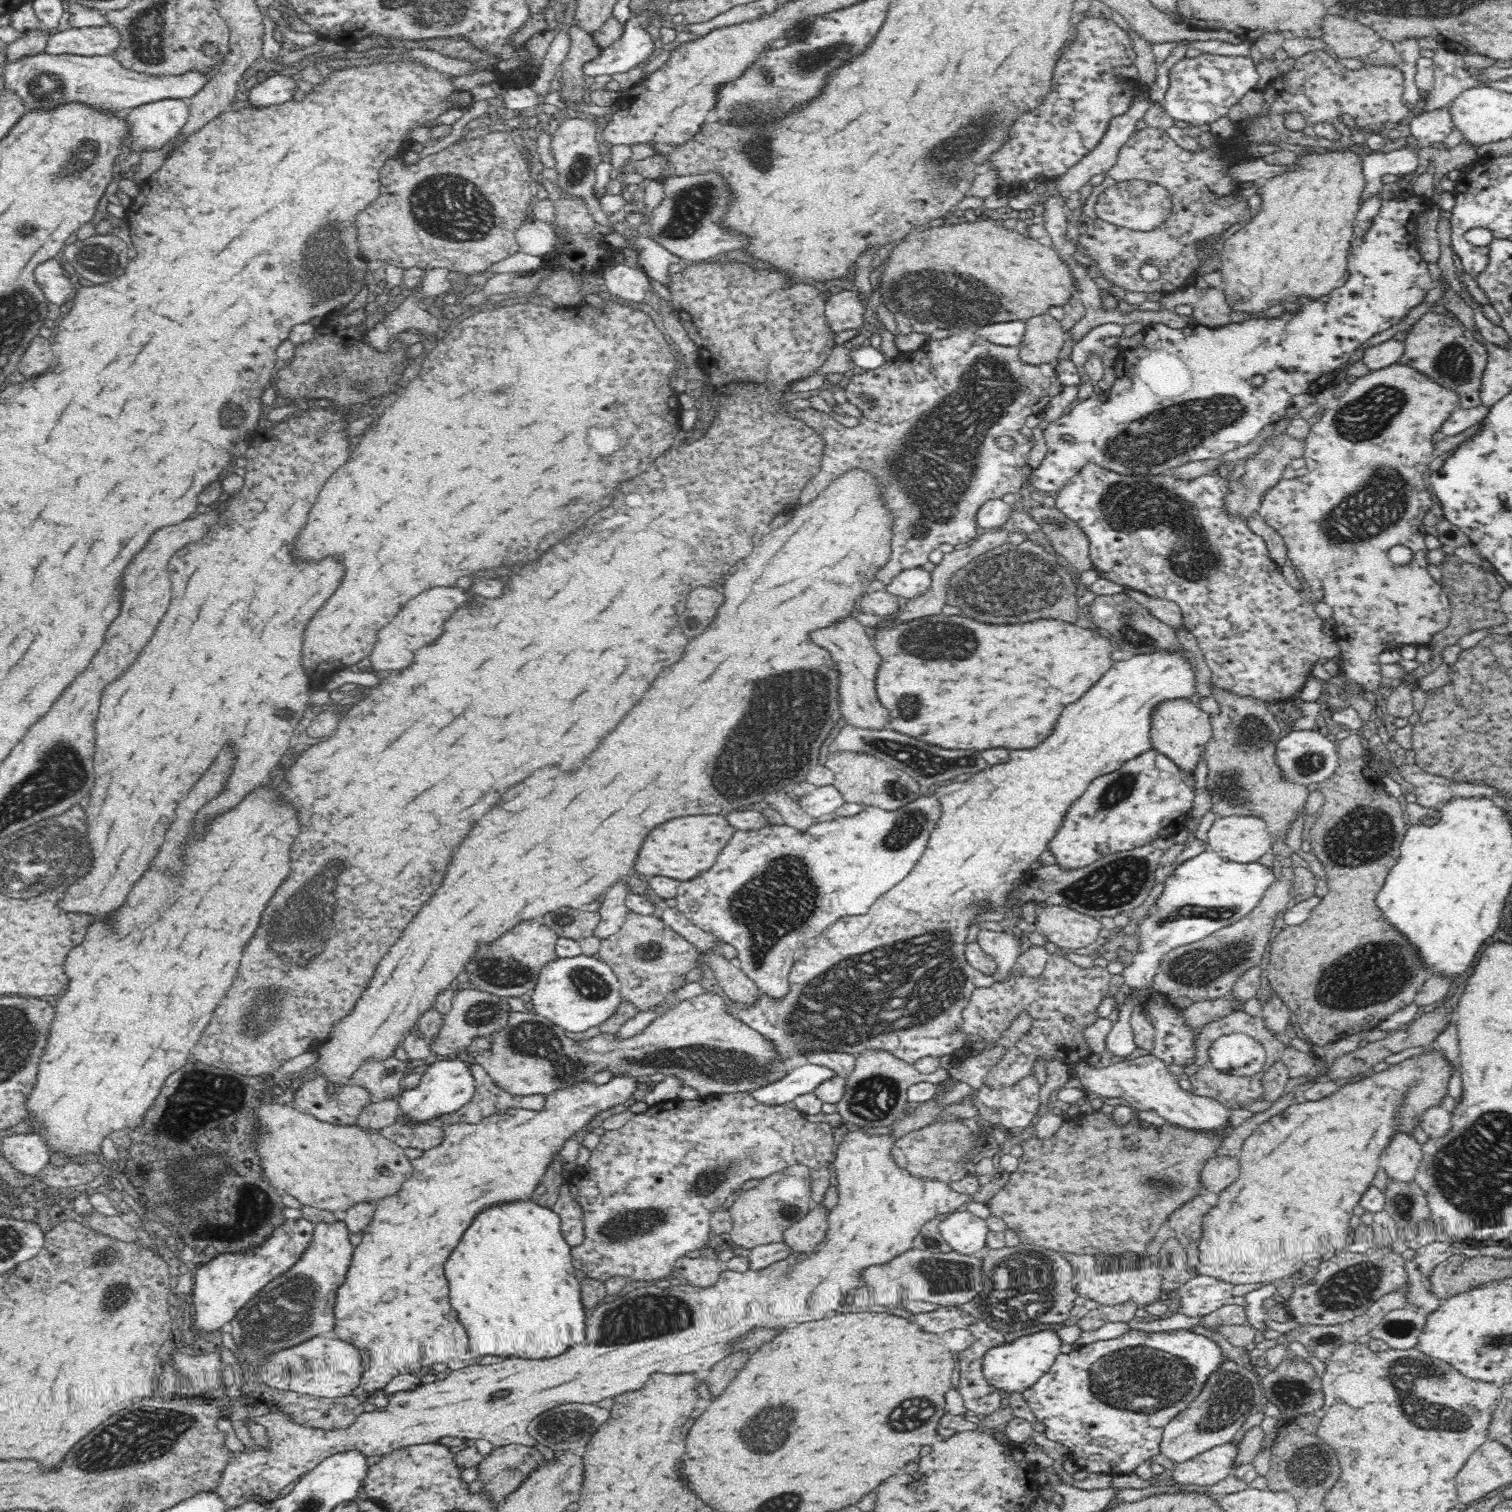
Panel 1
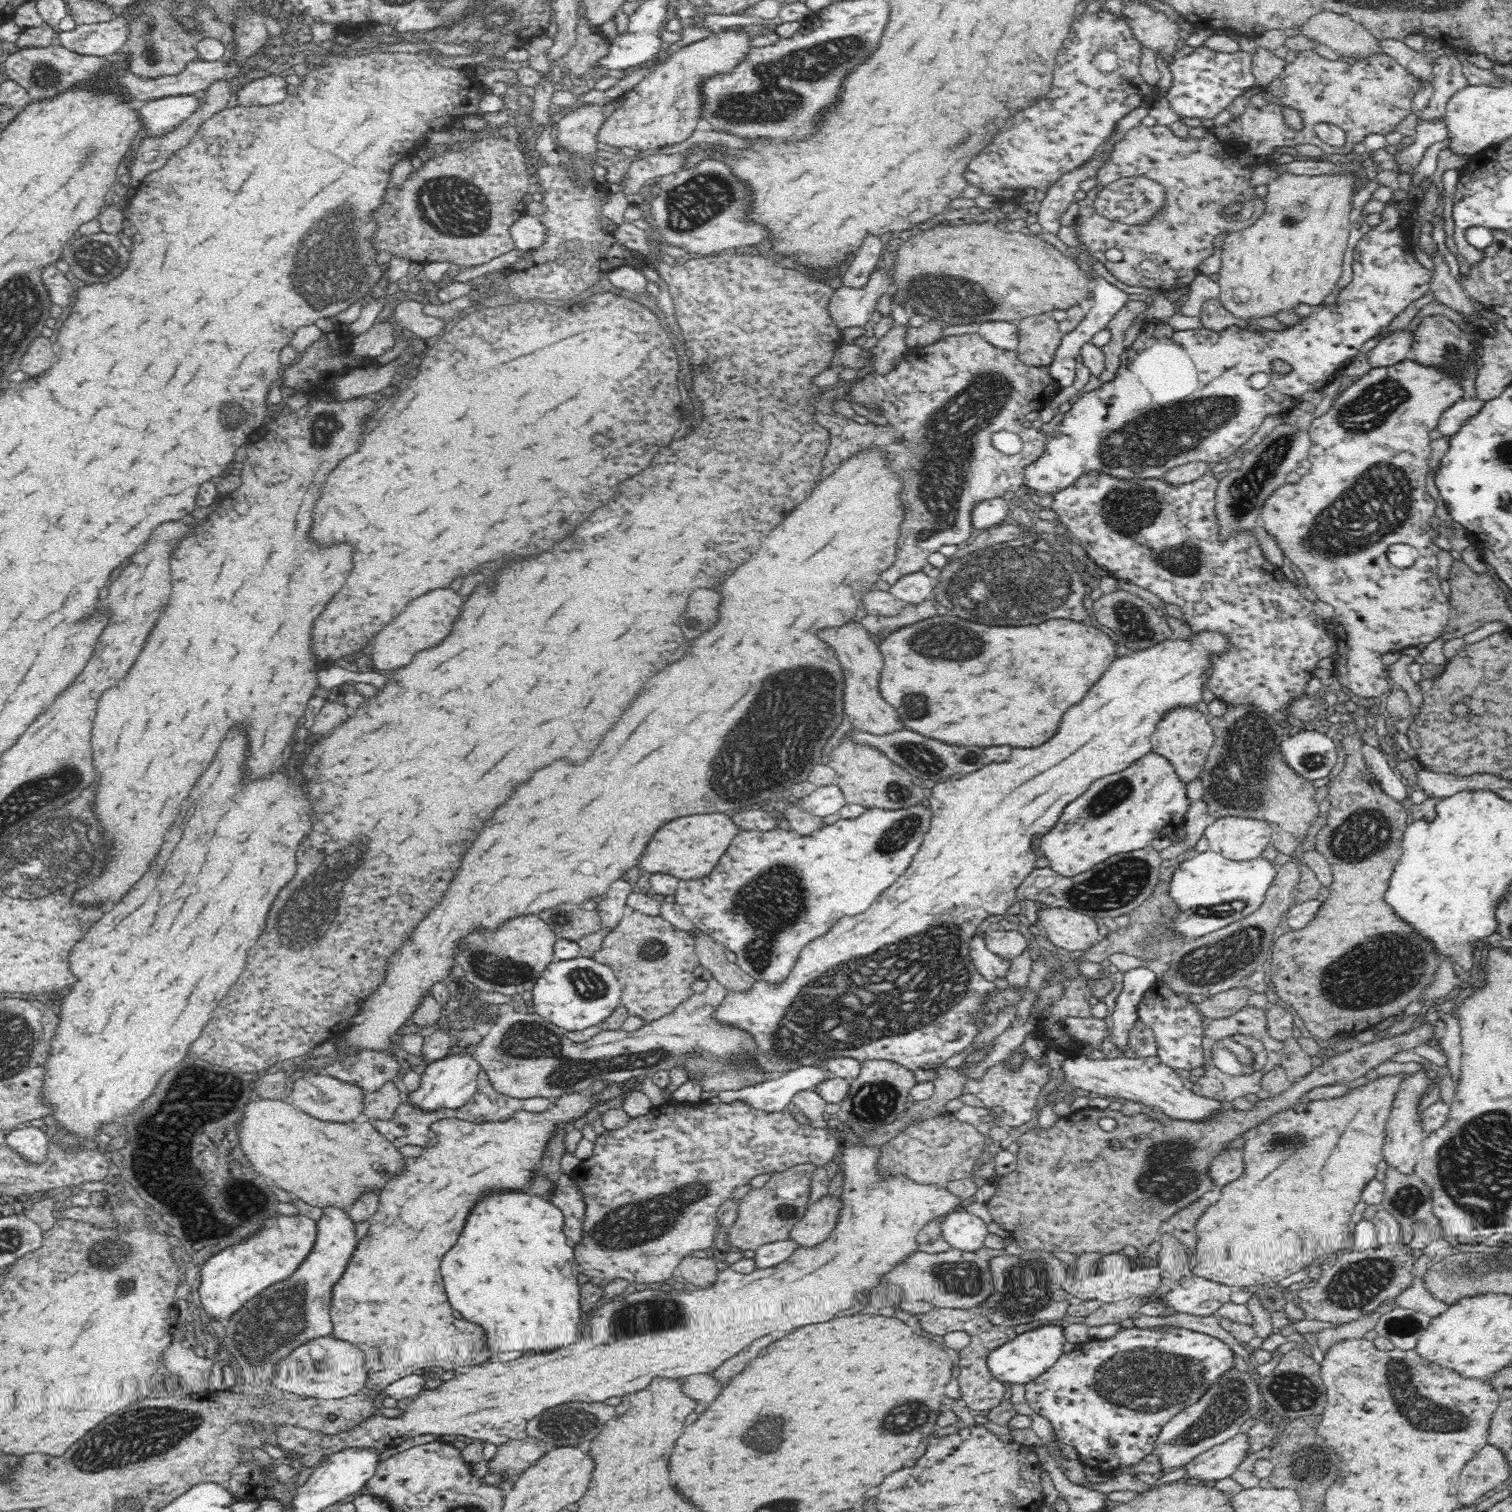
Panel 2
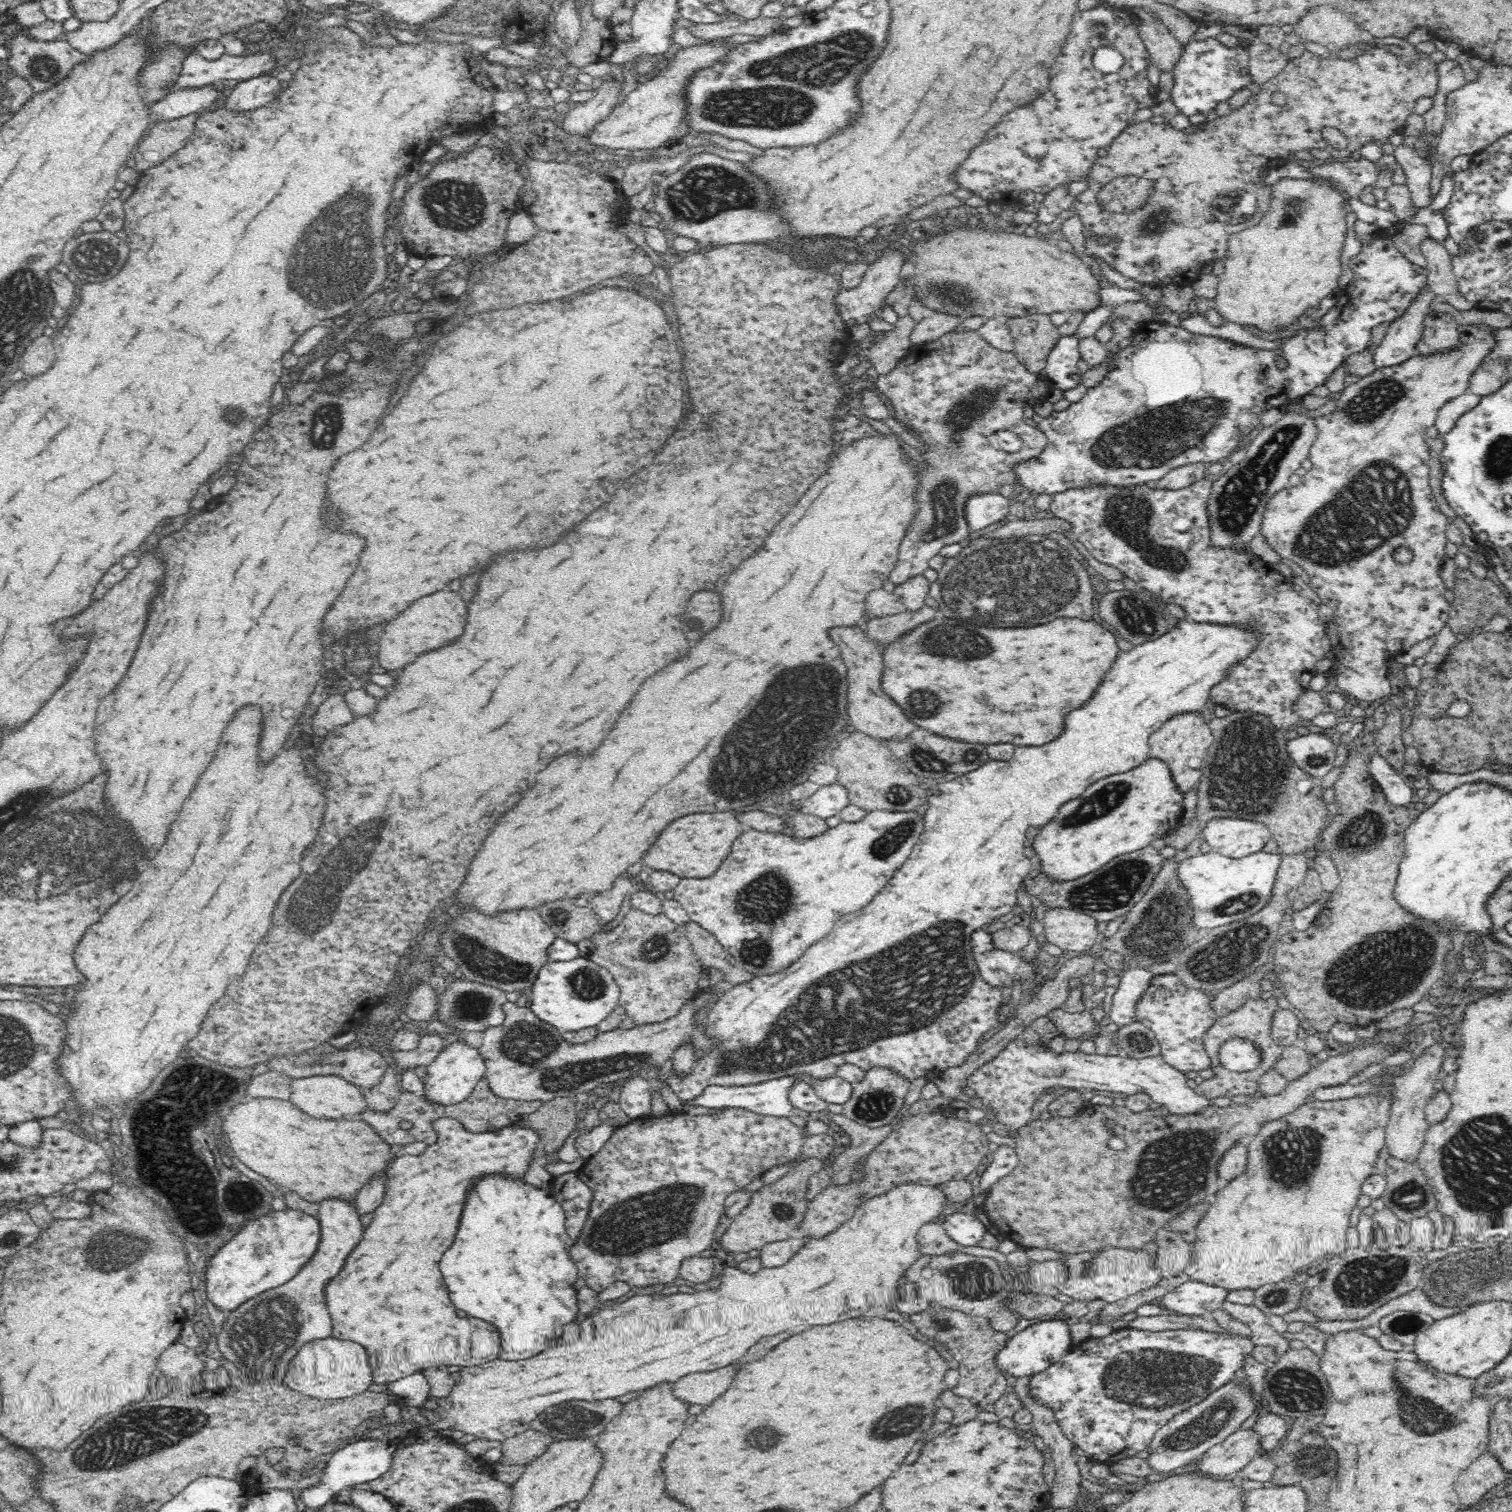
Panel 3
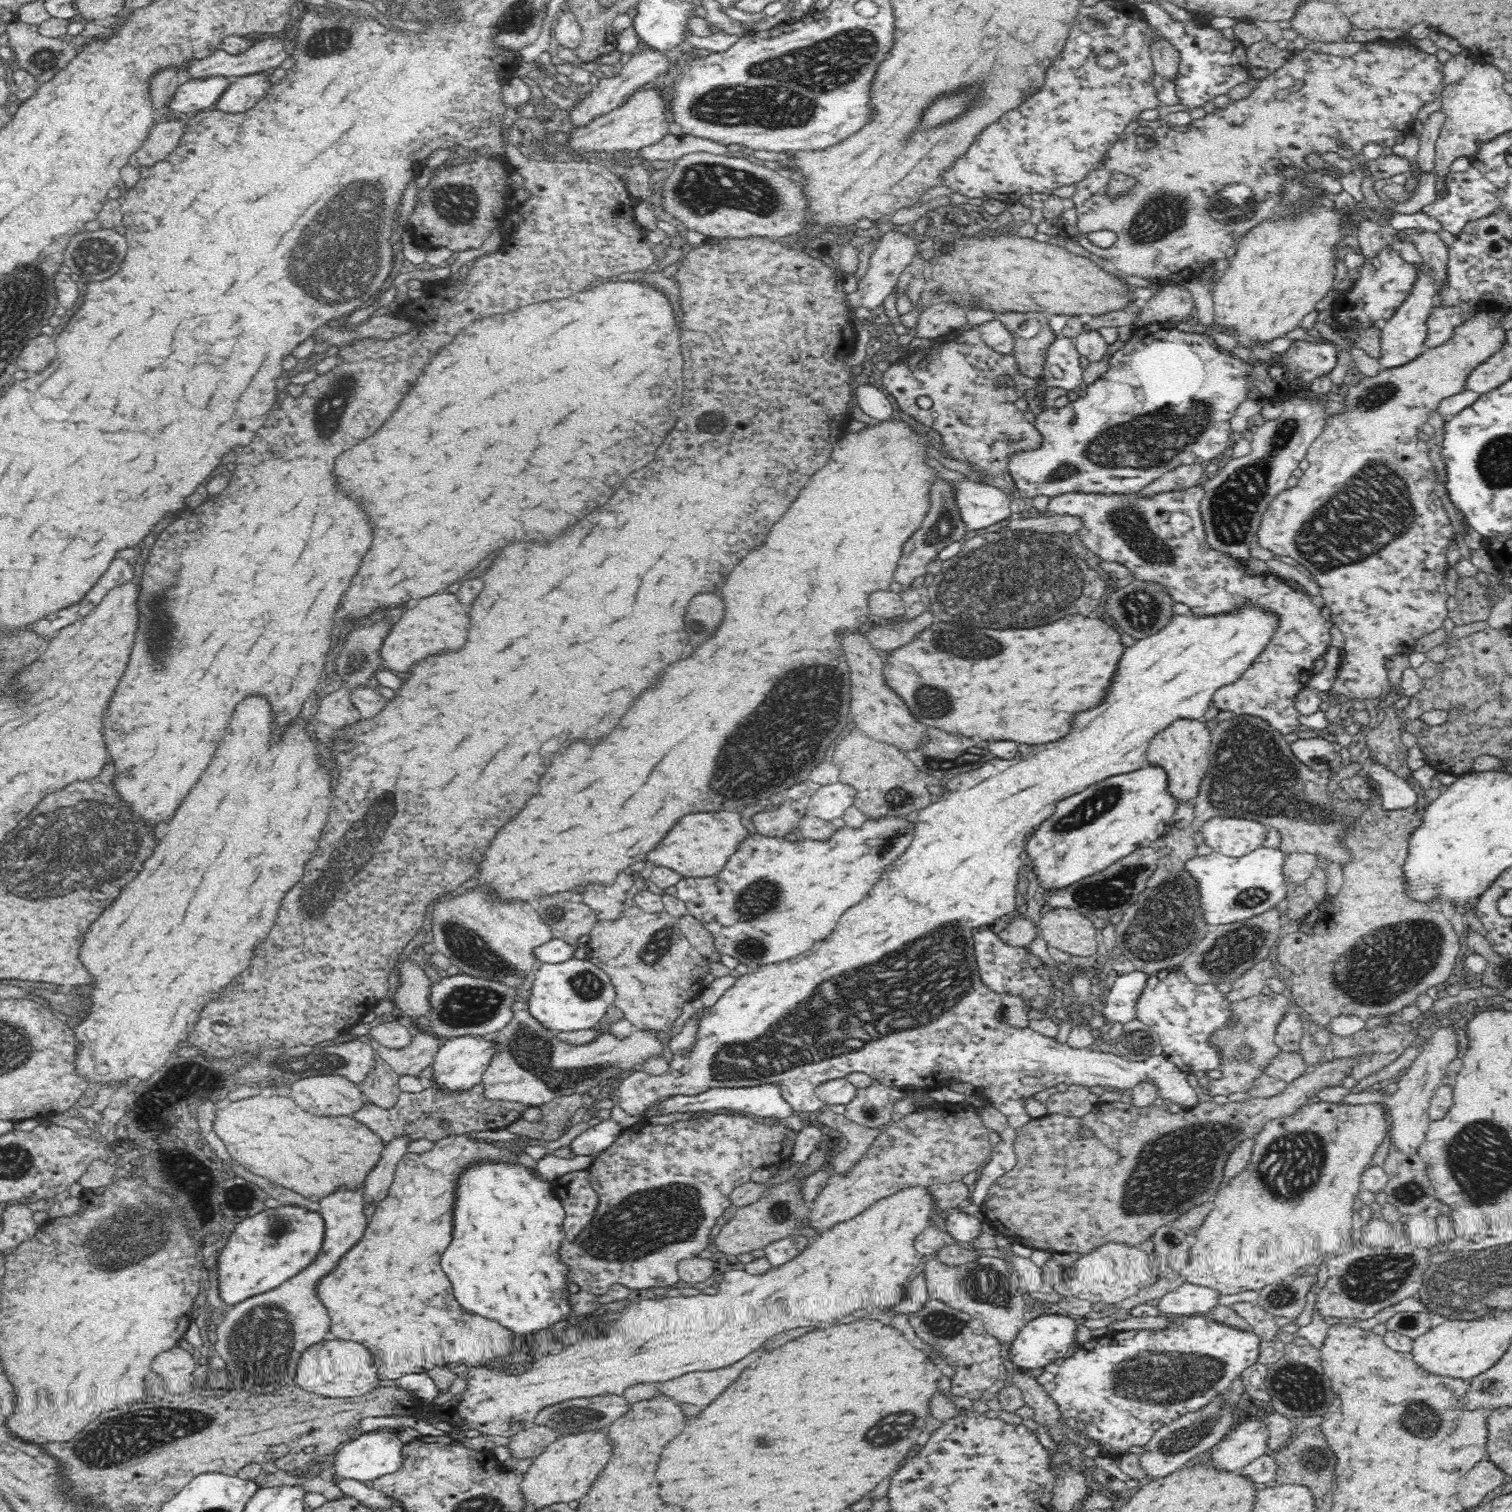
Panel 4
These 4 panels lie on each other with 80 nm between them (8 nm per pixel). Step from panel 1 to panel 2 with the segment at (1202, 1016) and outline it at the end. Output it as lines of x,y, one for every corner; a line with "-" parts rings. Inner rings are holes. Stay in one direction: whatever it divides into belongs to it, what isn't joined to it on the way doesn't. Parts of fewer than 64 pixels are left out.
1239,984
1234,988
1199,999
1198,1007
1208,1020
1219,1019
1233,1015
1237,1010
1244,1008
1252,994
1254,994
1252,987
1246,988
1243,984

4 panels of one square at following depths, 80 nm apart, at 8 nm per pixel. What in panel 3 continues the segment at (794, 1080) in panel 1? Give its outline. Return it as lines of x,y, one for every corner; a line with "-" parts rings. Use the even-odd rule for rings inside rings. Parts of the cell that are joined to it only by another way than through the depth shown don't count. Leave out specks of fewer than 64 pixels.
771,1078
748,1086
708,1086
700,1096
687,1101
682,1100
682,1103
692,1108
739,1108
762,1116
790,1118
793,1113
790,1111
792,1106
789,1104
787,1094
792,1083
791,1078

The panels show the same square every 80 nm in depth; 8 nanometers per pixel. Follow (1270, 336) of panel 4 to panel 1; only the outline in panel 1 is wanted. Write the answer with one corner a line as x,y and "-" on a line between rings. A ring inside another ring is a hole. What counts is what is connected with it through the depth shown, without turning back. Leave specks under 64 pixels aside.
1351,150
1344,152
1312,151
1310,154
1298,158
1296,167
1293,170
1287,169
1286,172
1282,172
1279,176
1261,182
1258,194
1262,199
1262,204
1258,214
1243,226
1242,229
1239,229
1226,238
1224,242
1224,249
1221,254
1220,274
1222,276
1222,284
1224,284
1221,293
1225,296
1227,306
1234,312
1242,312
1242,314
1244,312
1248,312
1248,314
1254,312
1254,314
1257,314
1257,312
1270,310
1272,306
1276,306
1280,302
1295,302
1298,298
1318,300
1318,298
1330,294
1334,288
1338,288
1342,283
1342,276
1348,270
1349,250
1355,237
1353,228
1357,224
1356,216
1360,210
1360,196
1362,196
1364,186
1366,186
1366,181
1364,181
1361,167
1360,153
1352,152

